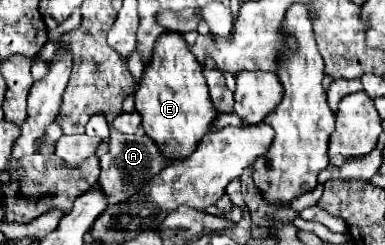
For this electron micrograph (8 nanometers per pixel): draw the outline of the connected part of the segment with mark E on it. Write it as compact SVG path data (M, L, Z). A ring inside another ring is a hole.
M165 31L157 39L151 61L143 69L135 91L135 109L143 119L145 133L159 143L159 147L163 147L167 157L191 155L199 139L203 139L203 135L209 131L211 119L217 115L217 111L207 91L203 67L185 43L183 33Z

